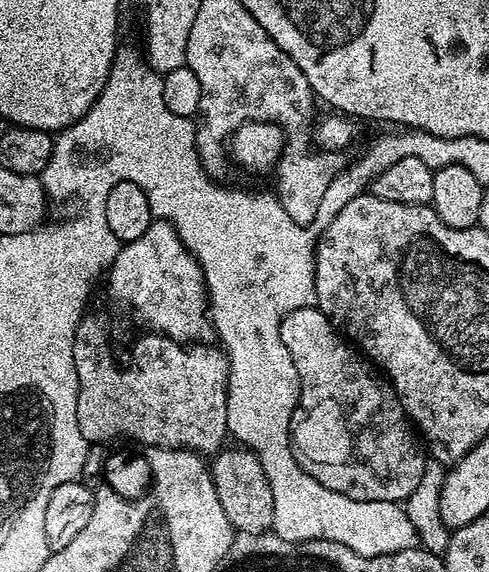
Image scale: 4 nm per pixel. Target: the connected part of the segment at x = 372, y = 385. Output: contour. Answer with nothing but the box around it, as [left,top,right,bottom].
[286,306,426,502]

